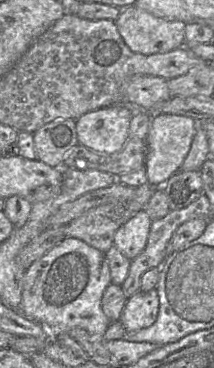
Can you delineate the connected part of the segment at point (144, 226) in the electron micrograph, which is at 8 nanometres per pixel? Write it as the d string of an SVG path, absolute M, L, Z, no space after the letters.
M145 210L139 211L114 234L113 246L133 260L145 248L152 220Z

